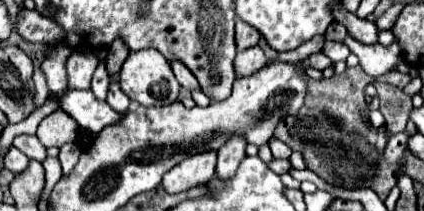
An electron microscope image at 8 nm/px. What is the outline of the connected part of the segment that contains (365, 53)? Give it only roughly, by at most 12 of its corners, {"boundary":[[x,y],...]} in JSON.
{"boundary":[[353,37],[345,43],[359,57],[363,71],[379,77],[403,61],[395,39],[363,45]]}

